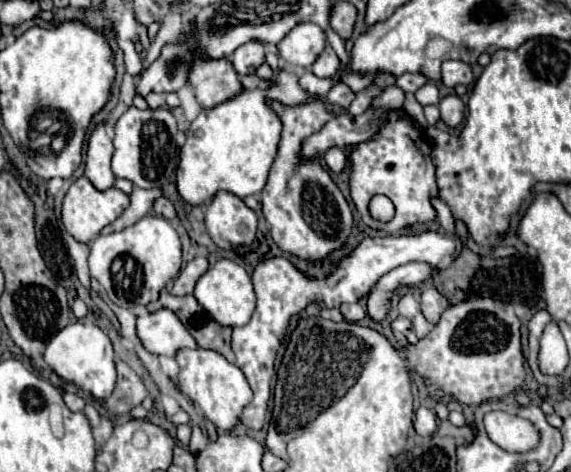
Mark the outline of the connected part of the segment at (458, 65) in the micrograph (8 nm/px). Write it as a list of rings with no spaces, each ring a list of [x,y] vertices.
[[[447,59],[443,63],[443,83],[447,87],[455,87],[455,85],[471,85],[473,83],[473,73],[471,67],[463,61],[455,61],[455,59]]]

